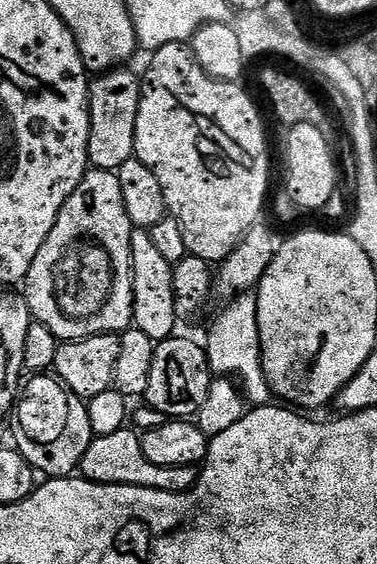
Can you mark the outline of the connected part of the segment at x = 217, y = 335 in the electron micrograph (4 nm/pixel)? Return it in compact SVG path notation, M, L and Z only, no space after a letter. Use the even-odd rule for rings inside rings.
M242 292L214 323L207 341L206 355L214 374L235 375L242 381L243 389L252 406L266 406L273 397L261 363L259 341L258 303L254 292Z

